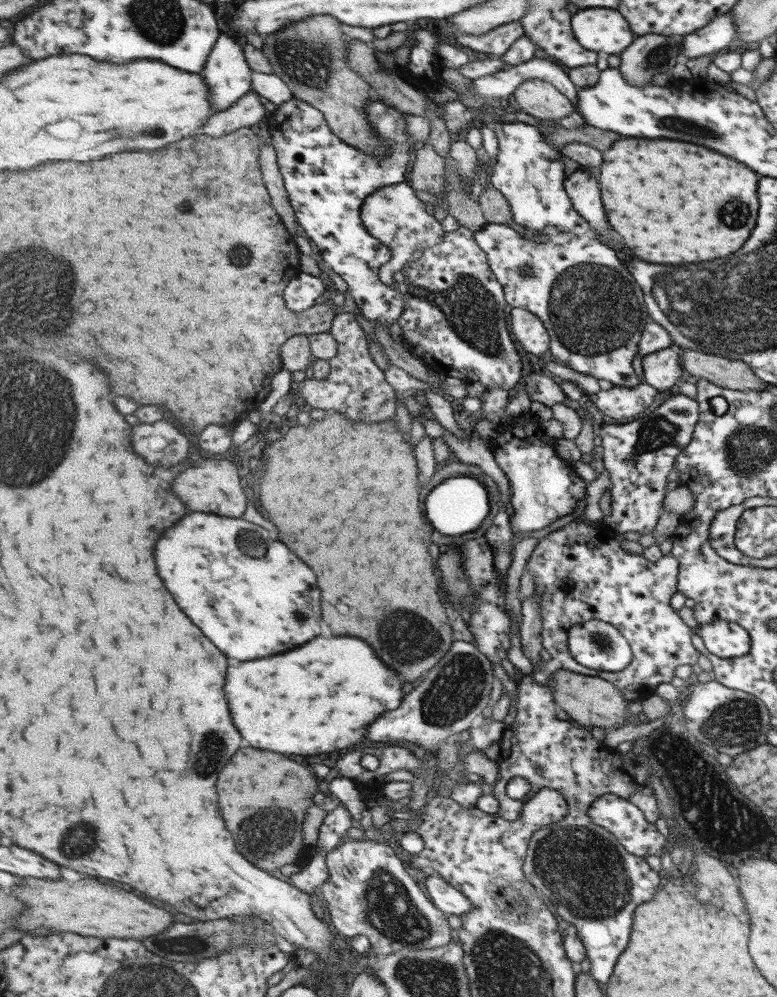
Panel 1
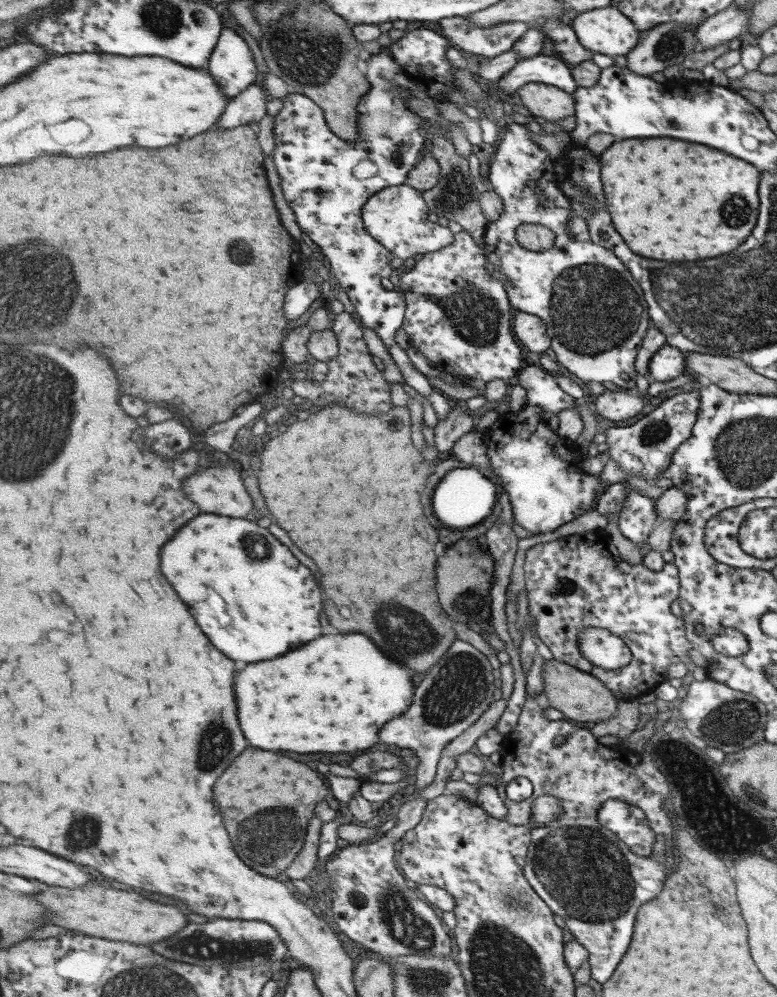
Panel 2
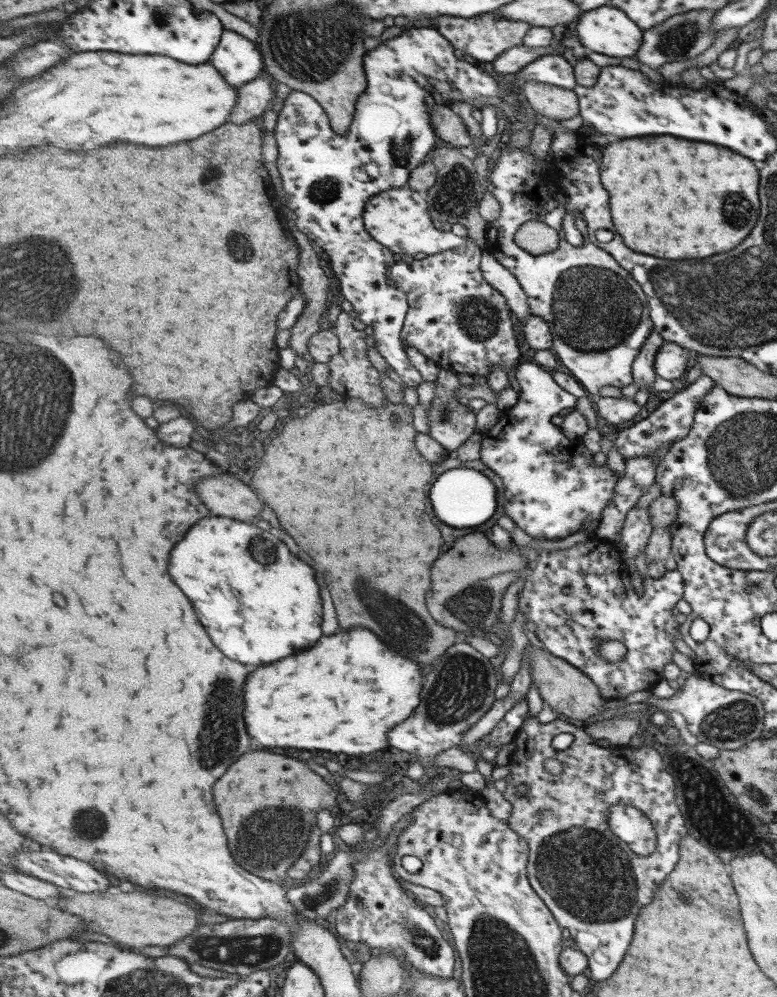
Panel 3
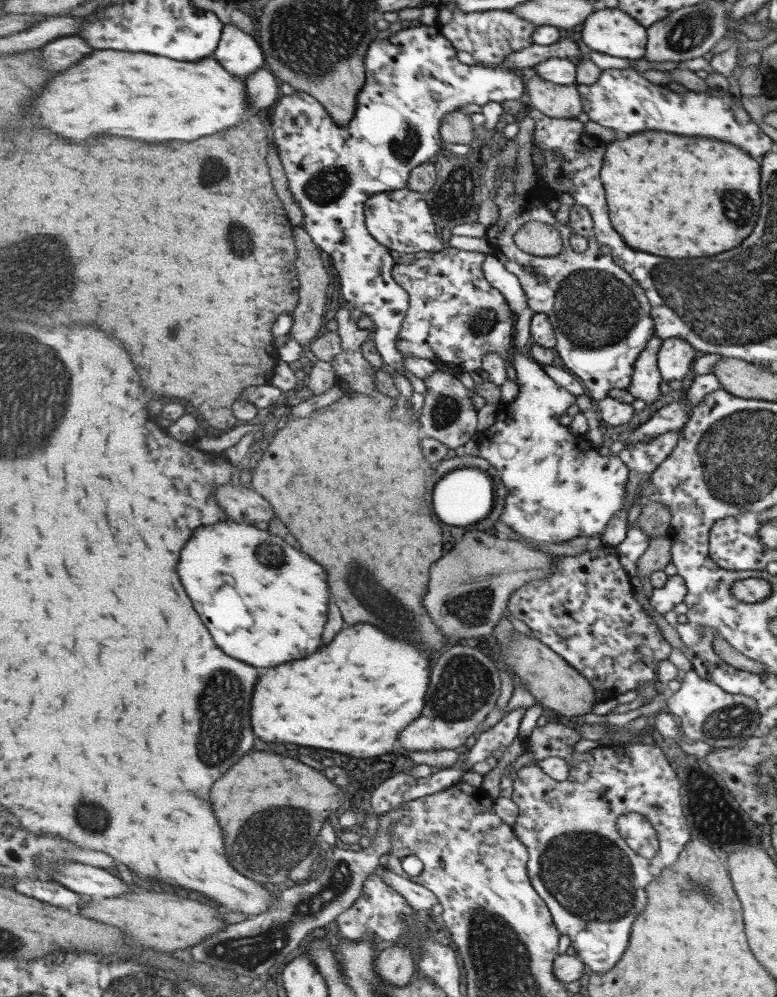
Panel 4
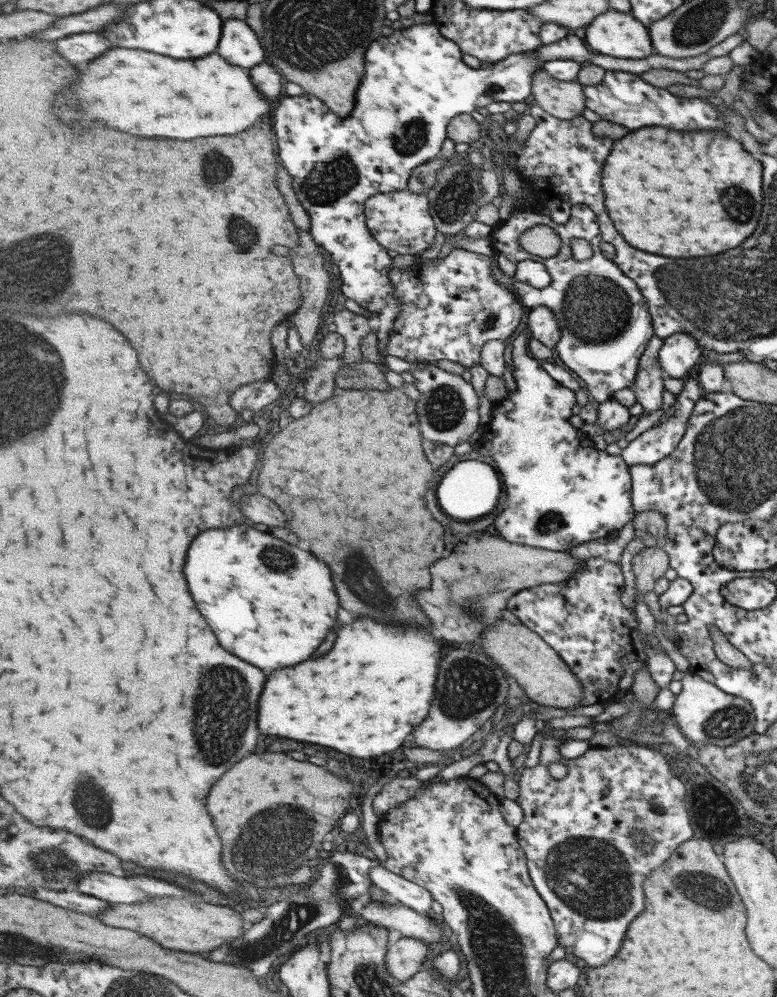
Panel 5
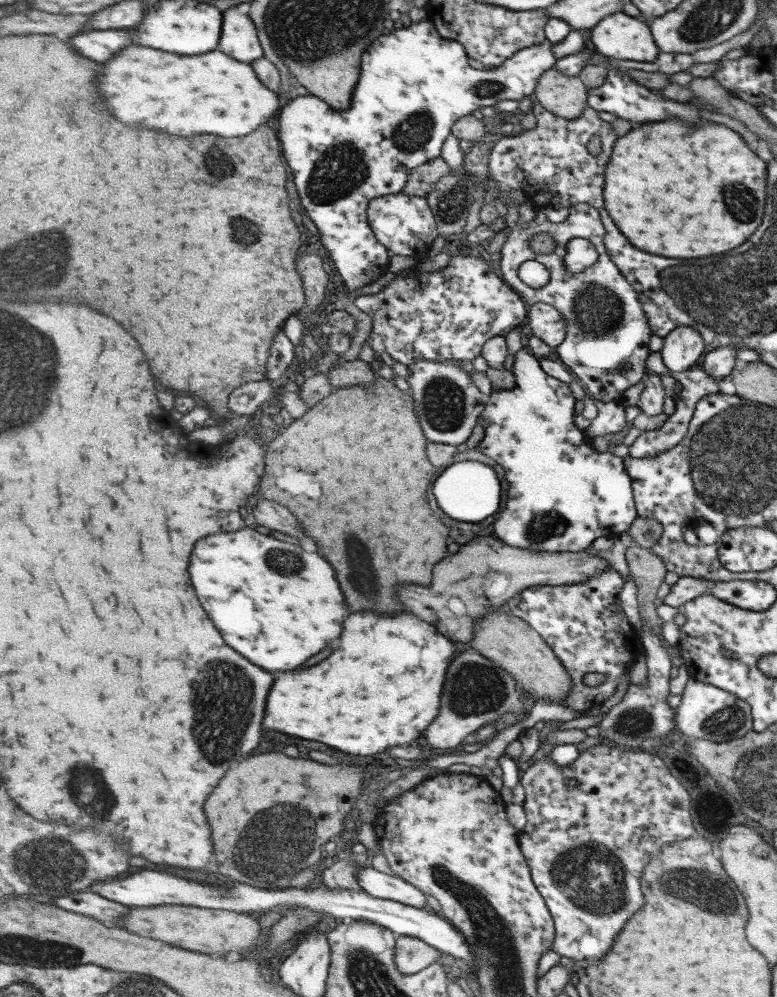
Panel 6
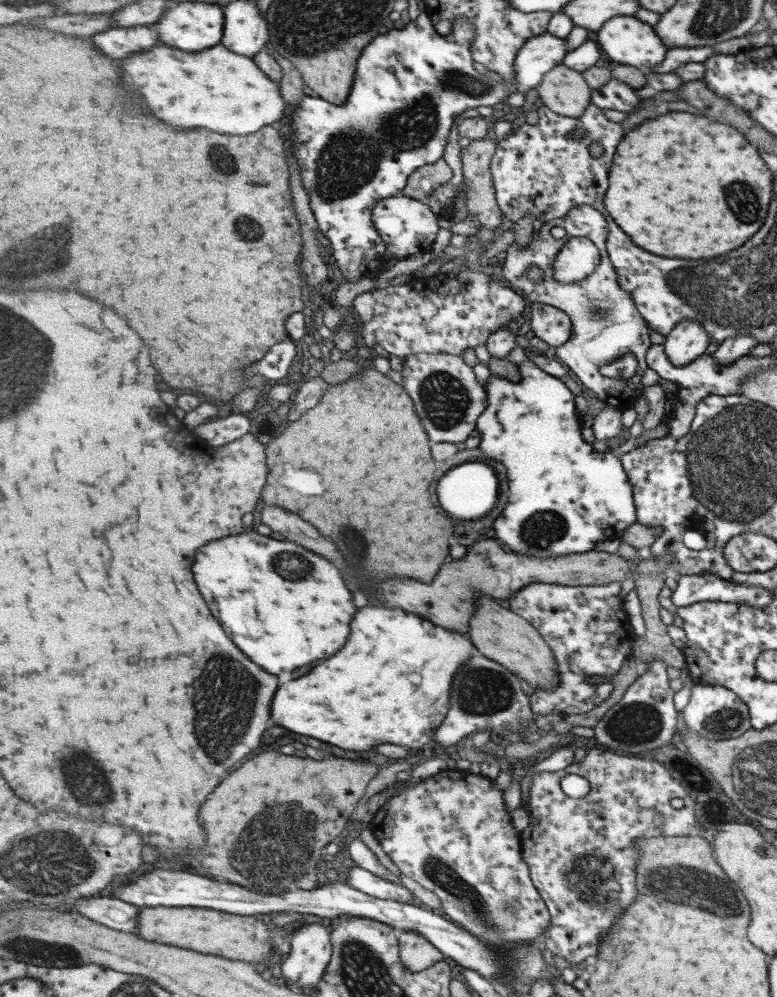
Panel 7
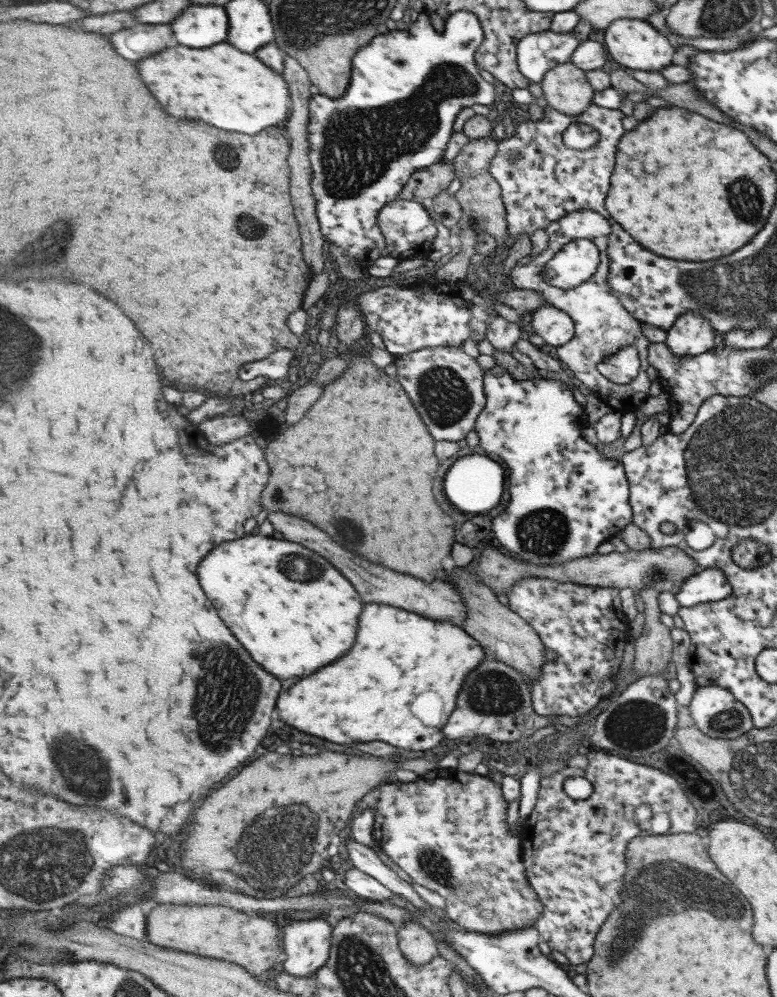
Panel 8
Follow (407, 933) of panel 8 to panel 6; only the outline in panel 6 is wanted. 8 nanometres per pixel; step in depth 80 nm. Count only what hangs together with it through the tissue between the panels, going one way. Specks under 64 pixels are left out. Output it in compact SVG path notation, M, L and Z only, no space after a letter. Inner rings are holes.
M400 935L396 941L396 963L406 975L416 975L443 956L440 950L414 936Z

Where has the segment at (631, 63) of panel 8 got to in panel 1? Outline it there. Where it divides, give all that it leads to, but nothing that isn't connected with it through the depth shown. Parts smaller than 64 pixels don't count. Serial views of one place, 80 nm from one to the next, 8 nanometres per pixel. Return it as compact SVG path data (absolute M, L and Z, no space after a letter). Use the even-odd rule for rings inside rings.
M579 9L572 16L572 28L585 48L602 55L619 55L635 40L628 19L617 9Z

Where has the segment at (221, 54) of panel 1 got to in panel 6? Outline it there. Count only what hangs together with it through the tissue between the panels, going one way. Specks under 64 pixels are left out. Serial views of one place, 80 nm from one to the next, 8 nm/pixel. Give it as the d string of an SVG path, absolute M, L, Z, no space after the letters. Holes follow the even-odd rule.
M243 4L225 11L225 28L221 37L221 50L241 62L253 62L263 58L264 48L257 24L249 16ZM243 8L243 10L241 10Z

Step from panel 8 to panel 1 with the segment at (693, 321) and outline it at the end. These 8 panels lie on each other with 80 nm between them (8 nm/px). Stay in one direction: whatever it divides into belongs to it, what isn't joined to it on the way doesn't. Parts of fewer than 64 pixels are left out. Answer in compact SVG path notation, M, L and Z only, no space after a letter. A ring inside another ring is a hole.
M665 347L646 354L641 360L643 383L652 386L657 392L671 389L681 376L677 354L673 348Z

